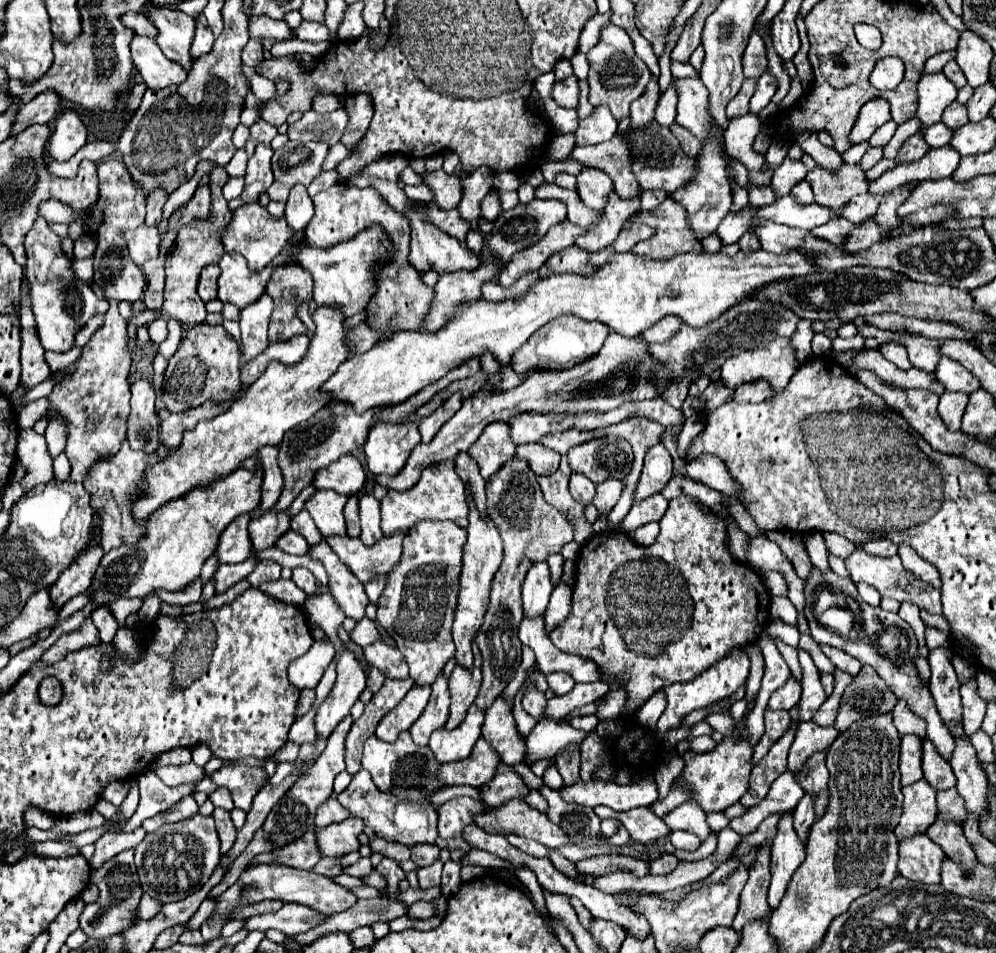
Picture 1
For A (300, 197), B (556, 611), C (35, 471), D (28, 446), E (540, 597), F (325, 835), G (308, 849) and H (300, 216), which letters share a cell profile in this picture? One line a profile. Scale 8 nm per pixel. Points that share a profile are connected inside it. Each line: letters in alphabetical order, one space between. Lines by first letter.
A H
B
C D
E
F
G

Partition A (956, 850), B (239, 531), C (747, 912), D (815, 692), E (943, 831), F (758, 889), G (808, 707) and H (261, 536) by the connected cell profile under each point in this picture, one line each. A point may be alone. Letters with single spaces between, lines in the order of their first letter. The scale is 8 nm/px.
A E
B
C F
D G
H

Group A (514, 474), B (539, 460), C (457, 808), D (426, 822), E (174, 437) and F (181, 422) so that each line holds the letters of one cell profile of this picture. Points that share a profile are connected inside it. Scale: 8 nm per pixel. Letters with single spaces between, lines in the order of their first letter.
A
B
C
D
E F

